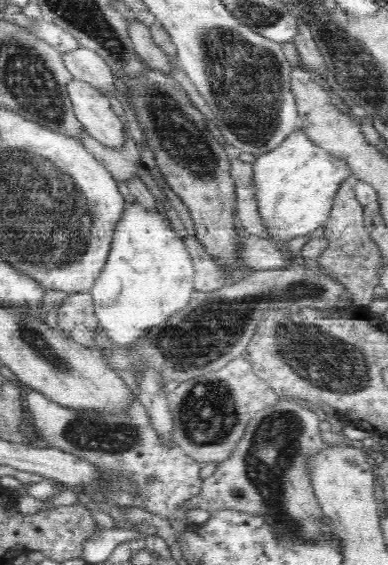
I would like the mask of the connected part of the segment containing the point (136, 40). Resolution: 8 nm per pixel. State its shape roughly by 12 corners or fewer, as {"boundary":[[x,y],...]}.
{"boundary":[[126,20],[135,51],[151,68],[170,74],[170,57],[149,27]]}

